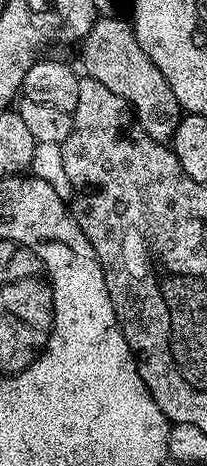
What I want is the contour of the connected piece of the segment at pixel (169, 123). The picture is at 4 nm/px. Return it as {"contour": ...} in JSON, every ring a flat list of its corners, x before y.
{"contour":[[100,16,95,26,82,39,81,47,82,72,101,83,101,87,113,91,113,95,121,95,121,99,125,99,130,105,136,121,145,131,145,135,149,135,149,139,170,142,181,120,179,100,177,95,173,95,161,71,157,71,151,56,141,47,141,43,137,43,137,35,130,20]]}

